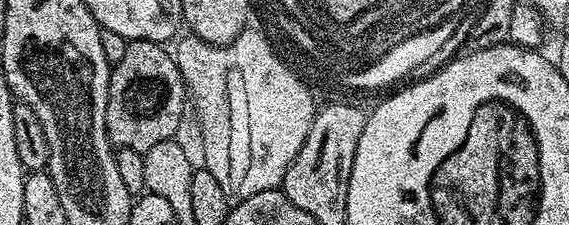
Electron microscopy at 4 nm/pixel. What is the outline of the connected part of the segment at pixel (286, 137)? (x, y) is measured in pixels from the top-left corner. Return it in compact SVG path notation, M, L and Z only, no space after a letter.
M244 34L244 38L240 38L240 42L230 42L222 46L215 46L195 36L187 37L181 37L175 43L175 46L177 46L176 50L174 49L174 57L184 77L187 93L190 95L191 101L192 98L196 101L196 118L200 121L200 142L204 145L203 165L218 179L218 185L222 187L222 192L226 192L226 196L233 203L246 200L258 192L266 192L267 190L283 187L286 172L302 148L300 142L304 142L304 130L308 130L308 118L312 118L312 106L308 106L308 94L304 94L304 90L300 90L300 85L296 83L296 78L292 78L292 74L284 71L284 66L276 63L276 58L270 56L267 44L256 34Z

